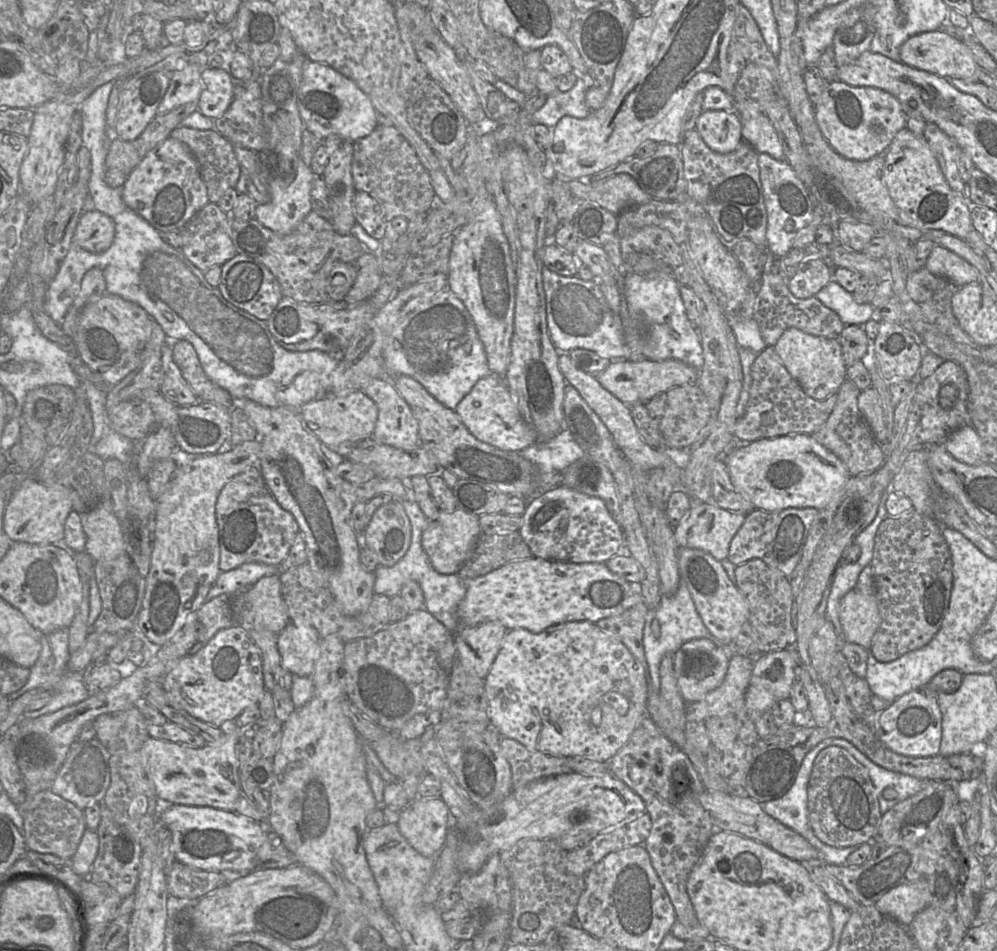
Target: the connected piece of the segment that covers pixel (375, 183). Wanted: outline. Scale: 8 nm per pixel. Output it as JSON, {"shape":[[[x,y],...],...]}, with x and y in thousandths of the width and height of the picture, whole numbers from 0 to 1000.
{"shape":[[[379,130],[369,143],[353,150],[352,182],[356,200],[369,203],[379,213],[389,234],[399,227],[411,230],[418,225],[429,224],[434,218],[436,202],[431,185],[408,146],[395,132]]]}

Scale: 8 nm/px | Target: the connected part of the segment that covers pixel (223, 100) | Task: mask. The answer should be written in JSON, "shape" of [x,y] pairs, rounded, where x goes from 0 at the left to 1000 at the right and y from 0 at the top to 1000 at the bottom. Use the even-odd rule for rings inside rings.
{"shape":[[[206,69],[202,75],[203,96],[198,106],[199,116],[218,125],[231,111],[236,100],[236,84],[223,72]]]}

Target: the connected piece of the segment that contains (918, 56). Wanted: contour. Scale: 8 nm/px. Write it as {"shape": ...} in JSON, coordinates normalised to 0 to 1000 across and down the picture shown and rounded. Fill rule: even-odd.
{"shape":[[[947,30],[926,34],[911,40],[903,49],[903,65],[916,72],[931,75],[949,83],[981,85],[984,73],[979,66],[973,50],[956,35]]]}

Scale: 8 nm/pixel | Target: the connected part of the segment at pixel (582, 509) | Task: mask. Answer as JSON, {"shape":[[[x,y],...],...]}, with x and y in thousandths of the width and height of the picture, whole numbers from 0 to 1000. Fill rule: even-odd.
{"shape":[[[561,510],[528,528],[520,559],[536,586],[574,592],[607,592],[627,574],[623,554],[600,523]]]}

